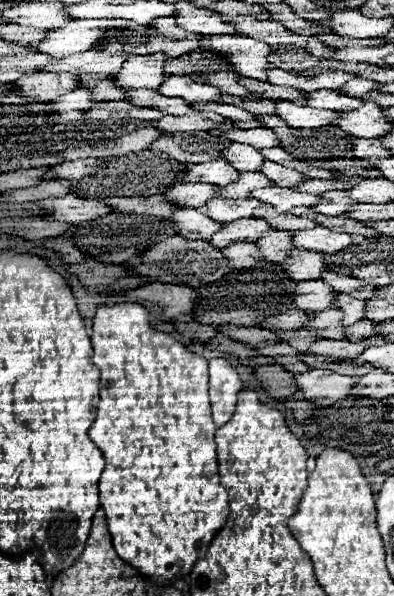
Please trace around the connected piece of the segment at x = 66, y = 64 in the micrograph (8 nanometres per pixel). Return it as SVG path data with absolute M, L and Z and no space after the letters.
M92 50L84 54L74 54L68 58L52 60L48 66L44 66L46 72L72 72L72 74L116 74L122 64L128 60L124 52L110 54L106 50Z

